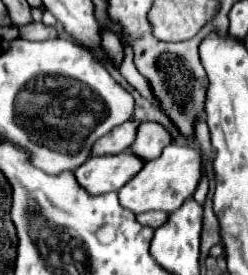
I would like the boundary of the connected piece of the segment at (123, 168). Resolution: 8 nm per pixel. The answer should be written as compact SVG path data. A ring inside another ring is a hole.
M121 151L115 155L99 155L91 157L79 171L75 171L75 177L79 183L91 191L91 195L101 195L109 191L119 191L129 179L135 177L135 173L141 171L145 161L131 151Z

